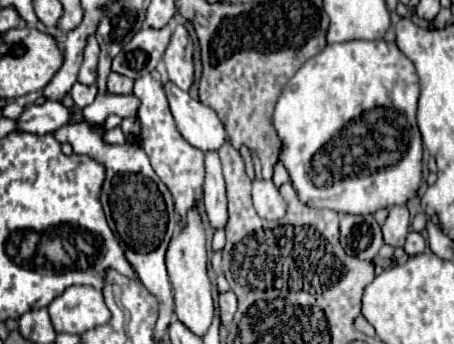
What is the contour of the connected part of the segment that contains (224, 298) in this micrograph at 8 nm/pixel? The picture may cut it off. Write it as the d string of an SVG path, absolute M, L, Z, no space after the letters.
M233 291L219 293L219 311L221 311L221 323L229 325L237 311L237 297Z

